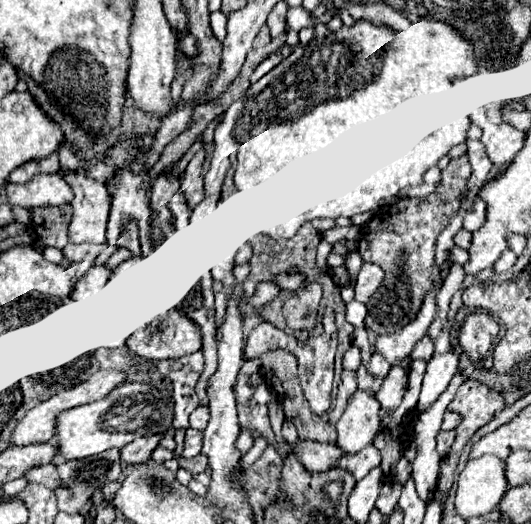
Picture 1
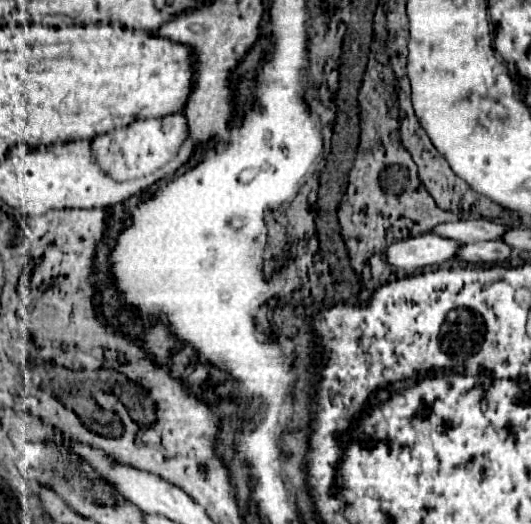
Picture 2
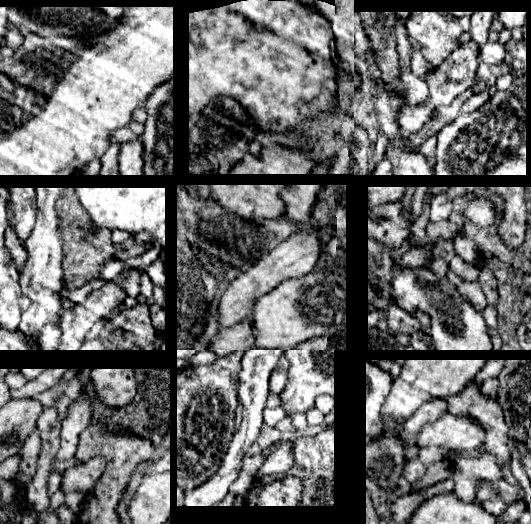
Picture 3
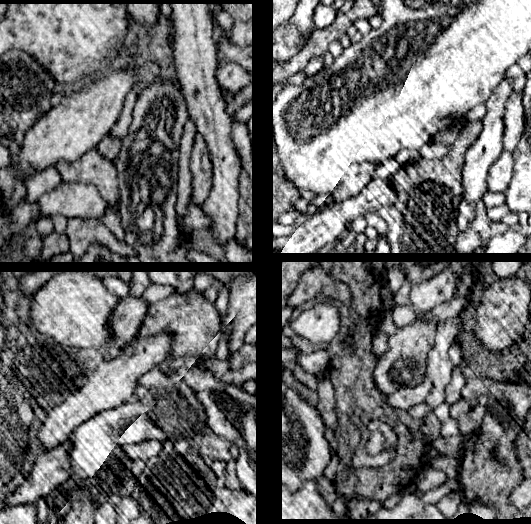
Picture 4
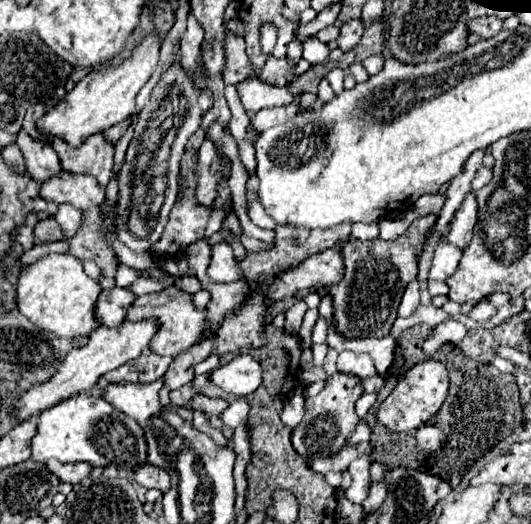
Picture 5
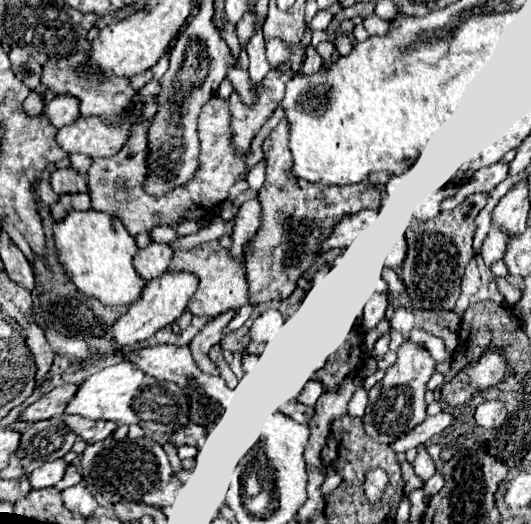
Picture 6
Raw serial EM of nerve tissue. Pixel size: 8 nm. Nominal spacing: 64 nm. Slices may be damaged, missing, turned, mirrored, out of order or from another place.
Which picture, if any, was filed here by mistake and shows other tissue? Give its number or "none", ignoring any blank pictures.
2

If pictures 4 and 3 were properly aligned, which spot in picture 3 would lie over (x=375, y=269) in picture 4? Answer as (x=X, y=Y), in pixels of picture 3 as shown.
(x=154, y=329)

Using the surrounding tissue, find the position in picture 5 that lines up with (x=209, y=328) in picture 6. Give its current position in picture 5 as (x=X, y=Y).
(x=177, y=367)

